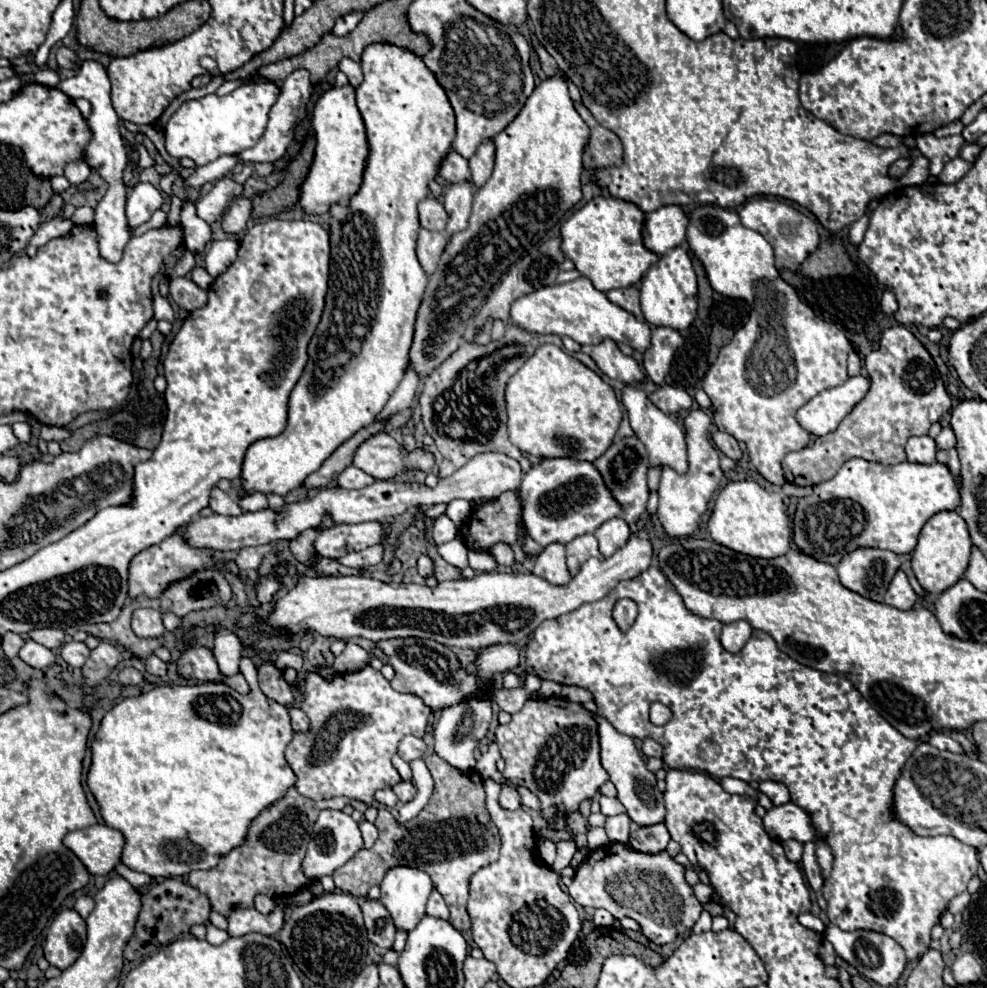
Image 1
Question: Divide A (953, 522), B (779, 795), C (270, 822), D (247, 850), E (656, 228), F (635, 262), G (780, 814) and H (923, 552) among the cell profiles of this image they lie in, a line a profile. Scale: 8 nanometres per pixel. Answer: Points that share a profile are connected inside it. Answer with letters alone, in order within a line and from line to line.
A H
B
C D
E
F
G

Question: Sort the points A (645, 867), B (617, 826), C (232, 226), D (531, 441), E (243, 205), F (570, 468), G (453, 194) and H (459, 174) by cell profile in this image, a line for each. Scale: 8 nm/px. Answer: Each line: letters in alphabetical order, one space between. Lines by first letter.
A
B
C E
D
F
G
H

